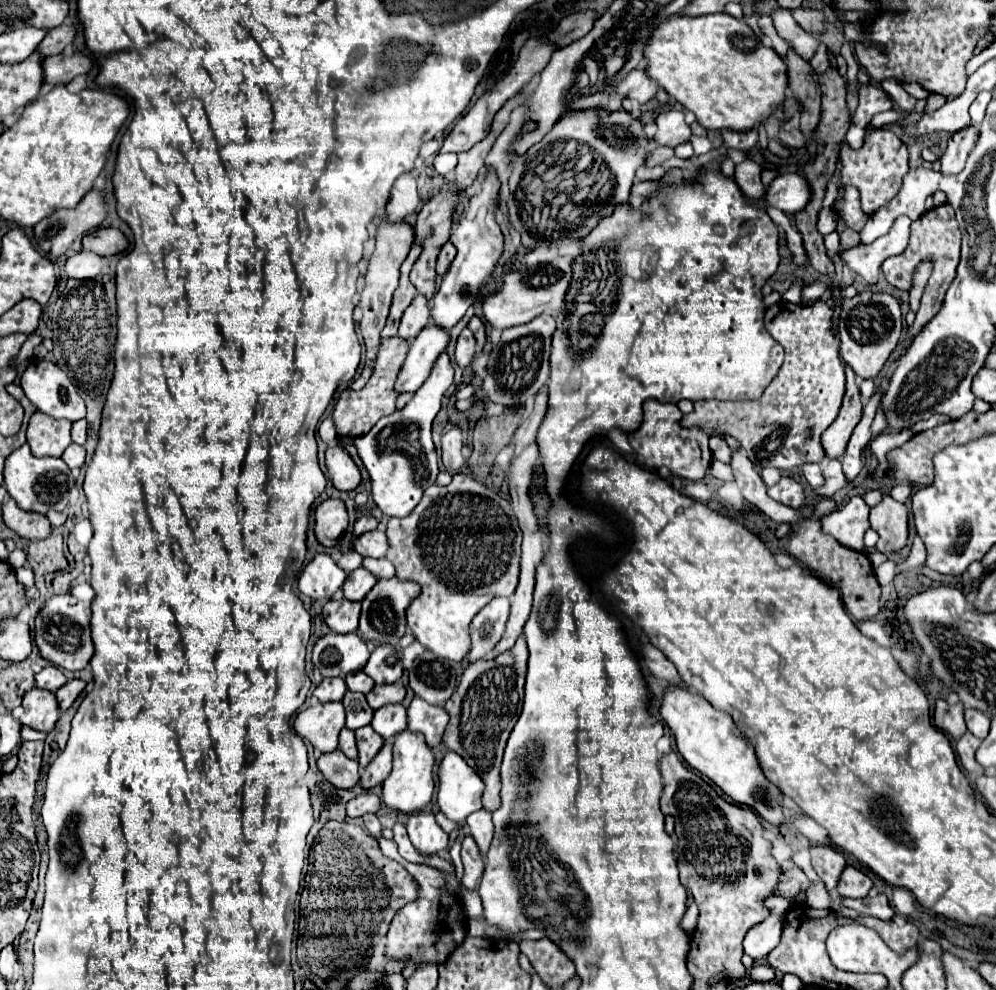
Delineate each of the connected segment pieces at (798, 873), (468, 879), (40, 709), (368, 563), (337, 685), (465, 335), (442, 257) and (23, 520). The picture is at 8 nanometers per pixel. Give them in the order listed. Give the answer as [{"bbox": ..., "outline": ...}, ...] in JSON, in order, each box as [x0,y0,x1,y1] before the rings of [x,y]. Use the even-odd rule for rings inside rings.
[{"bbox":[777,859,811,897],"outline":[[[787,859],[781,863],[783,869],[783,881],[779,883],[777,895],[785,895],[785,897],[797,897],[799,893],[807,893],[811,881],[809,877],[793,863],[793,859]]]},{"bbox":[461,835,483,889],"outline":[[[467,835],[463,839],[463,847],[461,847],[461,861],[463,861],[463,867],[465,867],[465,875],[463,875],[463,885],[469,887],[469,889],[475,889],[481,875],[483,875],[483,859],[479,855],[479,849],[473,841],[471,835]]]},{"bbox":[21,689,59,733],"outline":[[[31,689],[23,697],[23,709],[21,721],[29,725],[35,731],[49,733],[53,731],[57,719],[59,719],[59,705],[55,701],[55,695],[45,689]]]},{"bbox":[363,557,395,579],"outline":[[[365,557],[363,559],[363,567],[367,571],[371,571],[377,579],[391,579],[391,577],[395,577],[395,567],[387,559],[371,559],[371,557]]]},{"bbox":[313,677,347,701],"outline":[[[335,677],[335,679],[323,679],[317,687],[315,687],[315,691],[313,691],[313,695],[319,699],[319,701],[341,701],[343,699],[343,695],[345,695],[345,691],[347,691],[347,685],[345,685],[345,679],[343,677]]]},{"bbox":[455,329,475,367],"outline":[[[463,329],[459,339],[457,339],[457,347],[455,347],[455,361],[459,367],[467,367],[473,361],[475,355],[475,337],[471,333],[471,329]]]},{"bbox":[437,241,456,275],"outline":[[[449,241],[439,249],[439,257],[437,257],[437,273],[443,275],[447,271],[447,265],[451,265],[451,261],[456,256],[456,249]]]},{"bbox":[3,499,51,541],"outline":[[[13,499],[3,505],[3,521],[11,531],[29,541],[41,541],[51,535],[51,523],[45,515],[23,511],[15,505]]]}]

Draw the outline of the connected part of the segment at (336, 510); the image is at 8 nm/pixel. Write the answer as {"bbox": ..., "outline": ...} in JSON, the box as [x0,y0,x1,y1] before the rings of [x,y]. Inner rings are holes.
{"bbox":[315,499,349,547],"outline":[[[327,499],[315,509],[315,535],[325,547],[335,547],[347,531],[349,515],[341,499]]]}

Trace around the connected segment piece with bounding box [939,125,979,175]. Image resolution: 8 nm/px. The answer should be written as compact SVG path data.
M969 125L957 133L949 135L949 143L945 153L941 155L941 173L943 175L955 175L961 173L969 153L973 151L975 143L979 139L979 129L975 125Z

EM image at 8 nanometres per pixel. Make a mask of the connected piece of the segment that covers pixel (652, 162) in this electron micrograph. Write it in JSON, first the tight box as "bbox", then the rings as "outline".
{"bbox":[647,147,673,167],"outline":[[[653,147],[649,151],[649,157],[647,157],[647,167],[657,167],[661,163],[665,163],[667,159],[673,157],[673,149],[671,147]]]}

